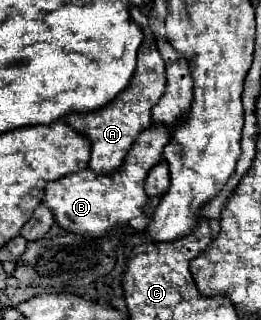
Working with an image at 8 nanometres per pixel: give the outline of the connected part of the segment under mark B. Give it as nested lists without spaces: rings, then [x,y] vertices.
[[[151,125],[147,133],[137,137],[135,147],[129,151],[125,163],[121,165],[123,169],[107,177],[97,177],[97,173],[85,169],[75,175],[63,177],[63,181],[53,181],[45,187],[43,205],[53,211],[55,223],[69,233],[105,237],[113,229],[129,225],[131,219],[145,215],[145,211],[151,207],[151,199],[145,193],[145,179],[151,167],[163,159],[163,147],[167,145],[167,141],[169,131],[163,125]]]

